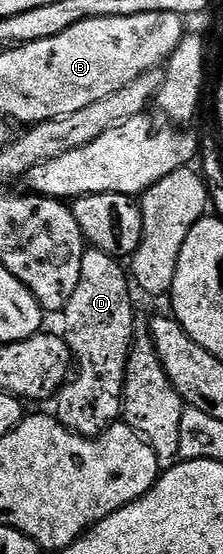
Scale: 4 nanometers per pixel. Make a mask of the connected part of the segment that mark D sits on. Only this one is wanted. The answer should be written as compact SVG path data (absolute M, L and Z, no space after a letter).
M87 247L80 262L80 282L68 298L68 306L62 309L61 331L70 348L73 375L63 384L62 389L52 398L52 415L69 432L91 438L106 431L122 415L122 388L126 385L126 358L132 351L136 340L134 332L134 300L130 297L132 280L124 267L123 261L116 256L104 254L104 250Z

